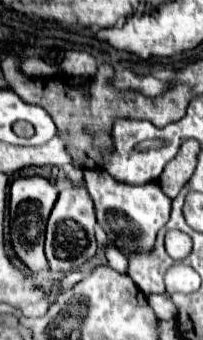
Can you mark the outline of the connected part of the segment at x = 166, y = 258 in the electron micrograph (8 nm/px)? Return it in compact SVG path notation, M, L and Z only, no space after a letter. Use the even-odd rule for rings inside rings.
M157 236L155 248L151 252L139 252L131 254L129 258L129 276L131 280L143 290L143 294L163 294L165 292L165 272L175 264L175 260L165 252L163 236Z

